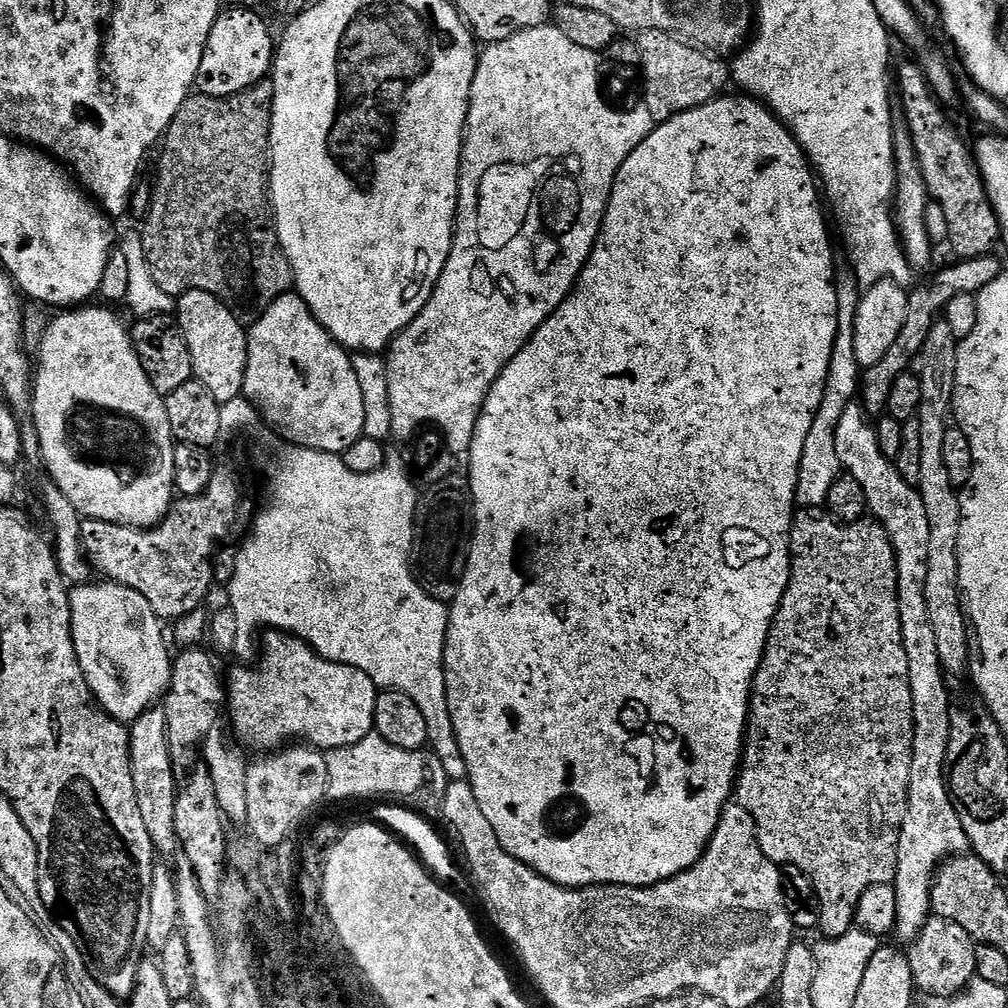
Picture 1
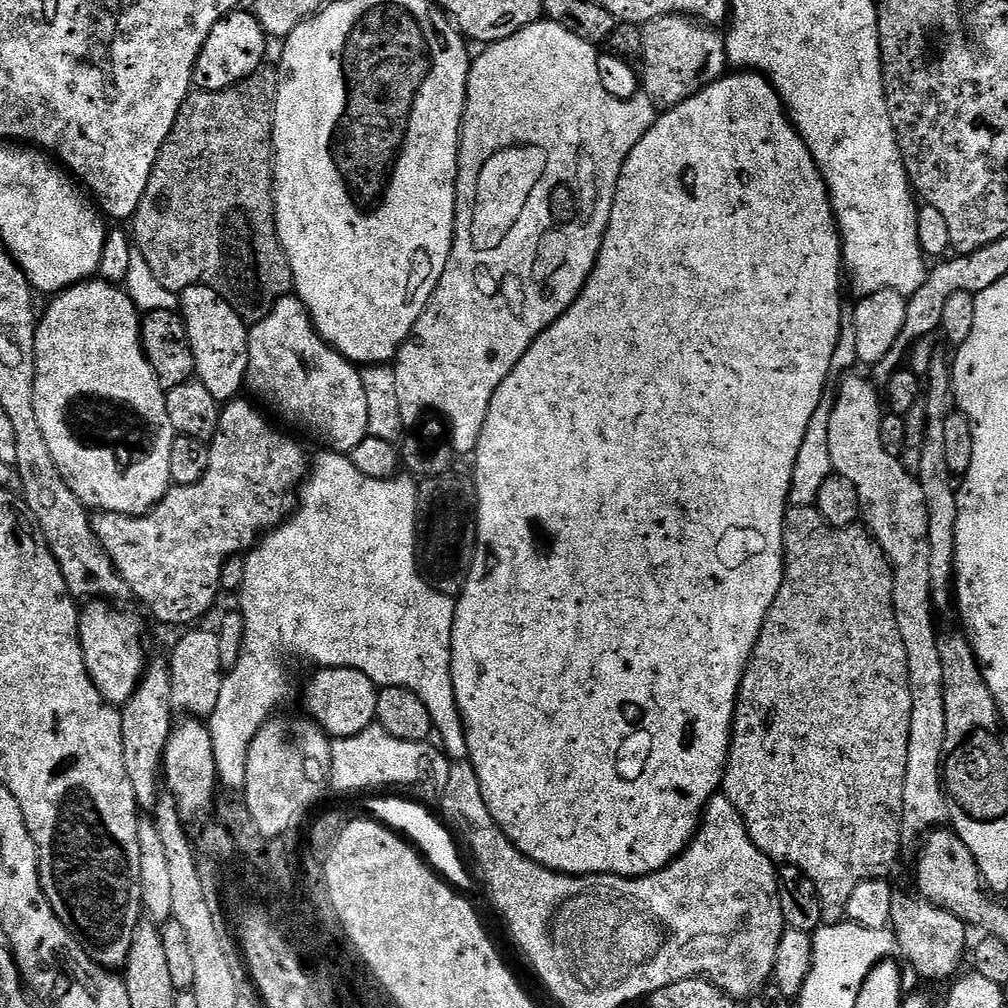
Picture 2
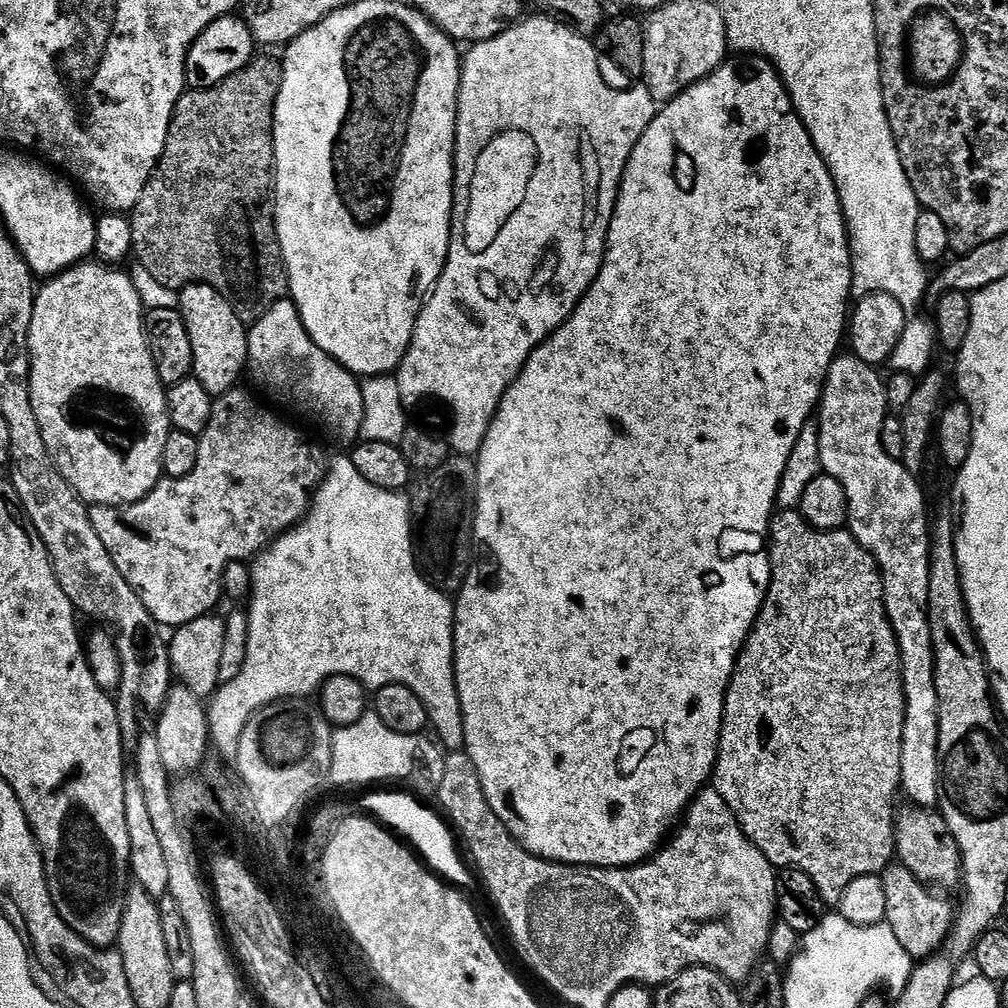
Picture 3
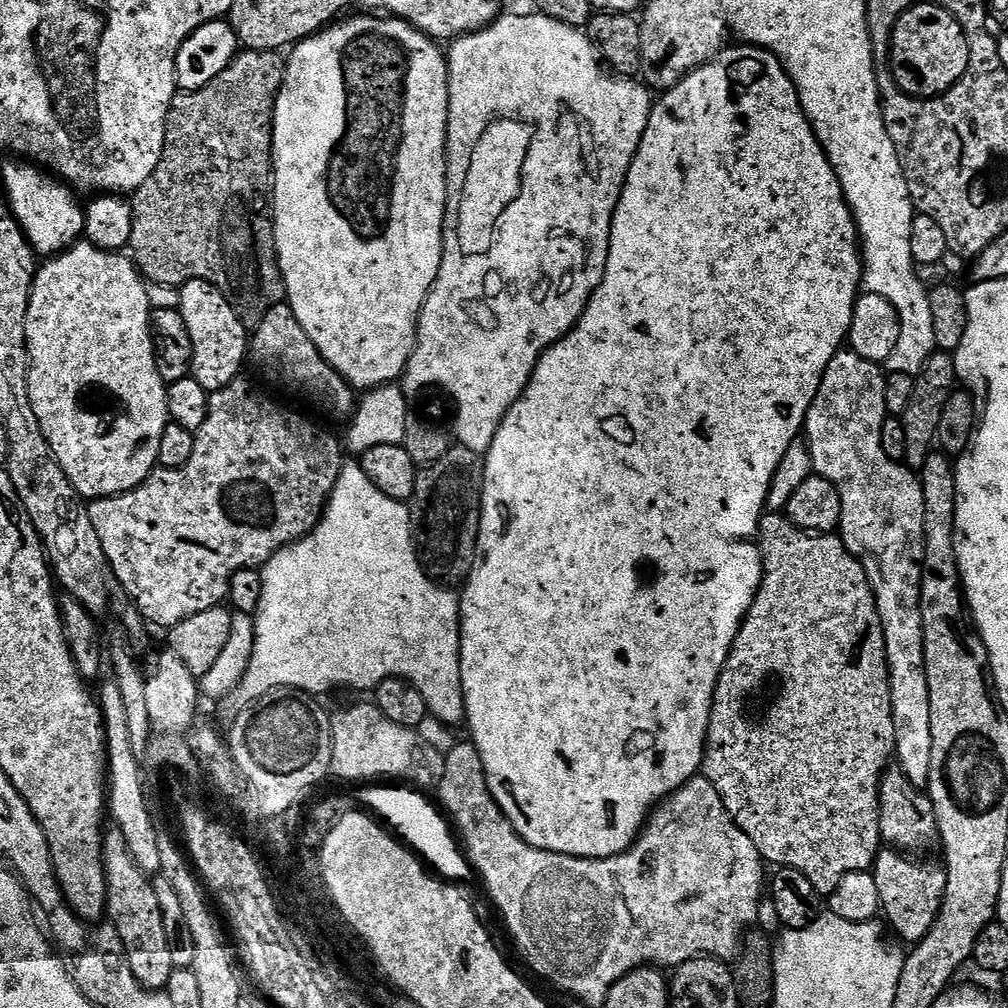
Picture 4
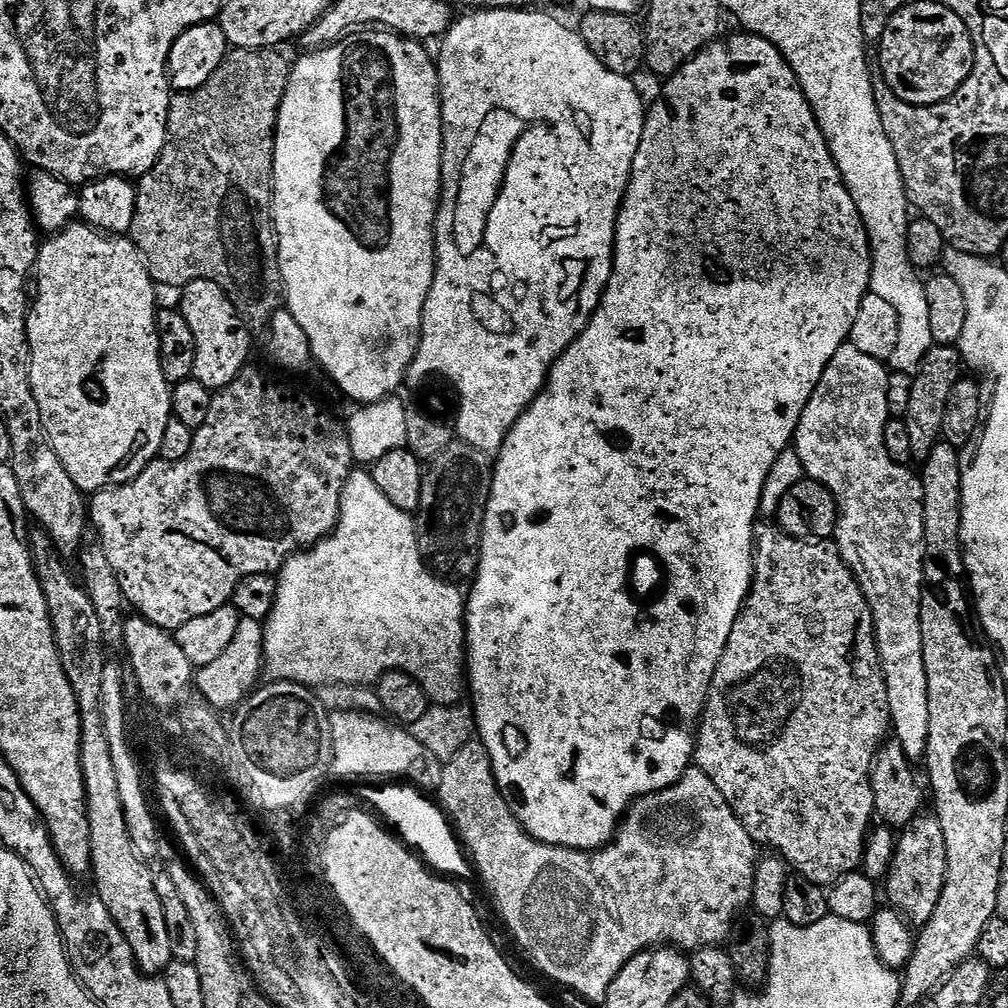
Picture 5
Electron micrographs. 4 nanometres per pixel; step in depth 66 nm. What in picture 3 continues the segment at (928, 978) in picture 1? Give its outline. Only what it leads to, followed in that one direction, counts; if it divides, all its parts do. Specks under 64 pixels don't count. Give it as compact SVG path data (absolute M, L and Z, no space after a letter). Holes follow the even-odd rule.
M899 862L888 865L880 876L882 887L886 892L885 921L894 930L898 942L910 954L913 961L919 962L935 956L945 947L948 936L952 932L954 908L947 904L929 885L922 884L906 866Z

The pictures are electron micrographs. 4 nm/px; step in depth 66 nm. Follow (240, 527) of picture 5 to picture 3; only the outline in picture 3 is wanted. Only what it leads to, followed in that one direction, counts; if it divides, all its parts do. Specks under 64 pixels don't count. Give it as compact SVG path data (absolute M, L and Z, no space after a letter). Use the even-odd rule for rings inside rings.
M237 386L231 392L215 397L212 401L212 421L210 426L200 437L200 449L198 450L198 466L186 474L186 478L174 478L164 476L156 484L156 489L146 498L142 498L133 504L97 504L89 507L90 522L94 526L98 538L102 538L102 546L114 558L114 566L118 566L118 574L126 578L126 582L142 598L142 606L150 610L150 614L165 629L175 630L181 628L186 622L194 622L194 618L202 618L213 611L216 603L222 600L223 593L223 571L232 562L251 561L253 557L264 551L268 545L273 544L279 536L283 536L303 520L308 508L312 505L312 497L316 494L316 489L323 482L324 476L328 472L330 463L329 457L324 457L324 452L316 444L311 444L298 429L292 424L287 424L284 420L276 420L276 416L268 408L263 408L254 397L248 392L243 392L243 387Z

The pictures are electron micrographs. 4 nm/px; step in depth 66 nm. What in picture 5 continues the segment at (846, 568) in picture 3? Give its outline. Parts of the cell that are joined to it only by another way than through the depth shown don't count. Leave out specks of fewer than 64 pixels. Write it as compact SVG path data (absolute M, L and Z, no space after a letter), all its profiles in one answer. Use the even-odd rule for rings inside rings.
M760 522L756 525L754 551L756 557L752 588L734 622L734 630L730 630L730 642L726 642L726 650L722 650L718 670L714 670L714 678L710 682L708 701L704 714L698 721L700 733L697 731L694 736L694 764L704 771L706 778L710 778L714 786L718 786L718 790L722 790L722 798L726 798L757 846L764 847L765 844L766 847L773 848L771 851L783 859L789 869L795 870L810 882L833 886L863 865L864 846L873 827L872 820L876 816L871 781L872 765L876 763L876 755L892 732L890 694L886 694L886 678L878 654L874 618L860 589L860 583L856 581L856 575L846 566L835 543L826 540L799 540L786 534L775 523Z

